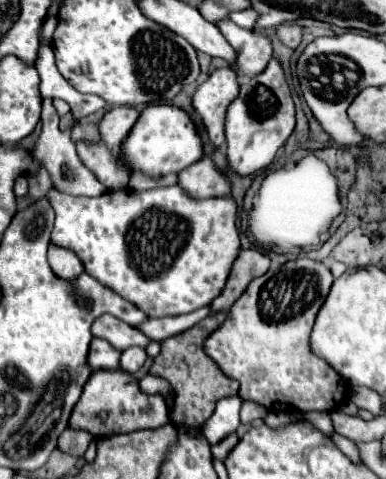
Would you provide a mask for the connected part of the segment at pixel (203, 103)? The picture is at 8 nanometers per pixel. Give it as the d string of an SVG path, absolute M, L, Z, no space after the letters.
M229 67L215 69L207 81L203 81L193 95L193 109L199 113L207 137L215 149L225 145L223 119L225 107L237 97L239 81Z

